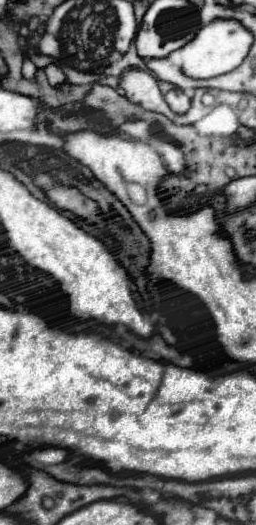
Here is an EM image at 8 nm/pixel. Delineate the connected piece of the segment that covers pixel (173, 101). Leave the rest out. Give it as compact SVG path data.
M170 90L166 94L166 102L168 102L170 110L176 112L176 114L184 114L190 108L190 96L186 92L182 92L182 90Z

